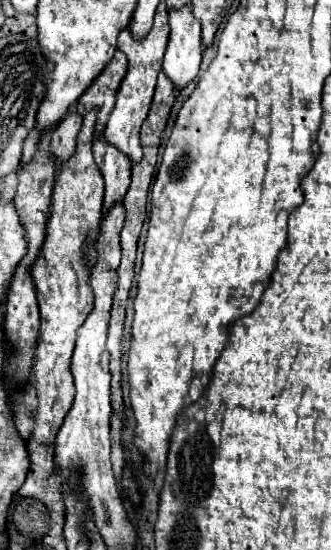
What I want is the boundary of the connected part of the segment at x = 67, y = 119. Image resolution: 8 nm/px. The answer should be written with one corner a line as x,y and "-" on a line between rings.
70,112
66,114
58,126
54,128
52,132
52,142
50,142
50,148
52,148
52,156
62,164
66,162
72,152
74,152
74,146
76,146
76,134
82,126
82,114
78,112

